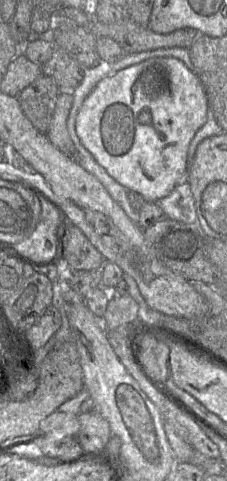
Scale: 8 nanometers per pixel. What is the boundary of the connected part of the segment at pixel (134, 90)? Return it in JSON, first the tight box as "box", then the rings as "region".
{"box":[76,58,209,202],"region":[[[152,58],[127,67],[101,80],[85,99],[79,110],[76,118],[76,133],[82,145],[119,184],[127,190],[141,194],[146,202],[157,202],[159,199],[167,196],[178,183],[186,180],[189,145],[195,134],[207,121],[208,107],[209,104],[204,86],[194,71],[189,70],[182,61],[175,58]]]}

